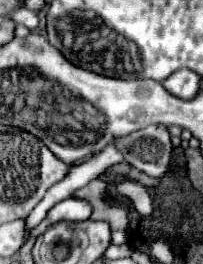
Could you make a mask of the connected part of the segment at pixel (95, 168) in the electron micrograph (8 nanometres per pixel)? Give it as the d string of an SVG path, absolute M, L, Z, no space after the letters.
M110 143L104 151L92 155L88 161L84 161L84 163L80 163L80 165L72 165L70 171L68 171L68 175L66 175L60 183L56 183L52 189L48 189L46 195L44 195L44 199L42 199L42 201L32 209L32 213L26 217L26 235L24 235L26 241L28 241L28 237L30 237L30 231L46 217L46 213L48 213L56 203L60 203L60 201L64 201L64 199L68 199L68 197L74 197L74 193L76 193L78 189L82 189L82 187L88 185L90 181L98 179L106 169L110 169L112 165L122 163L122 161L124 161L124 155L120 153L120 149L118 149L114 143Z

